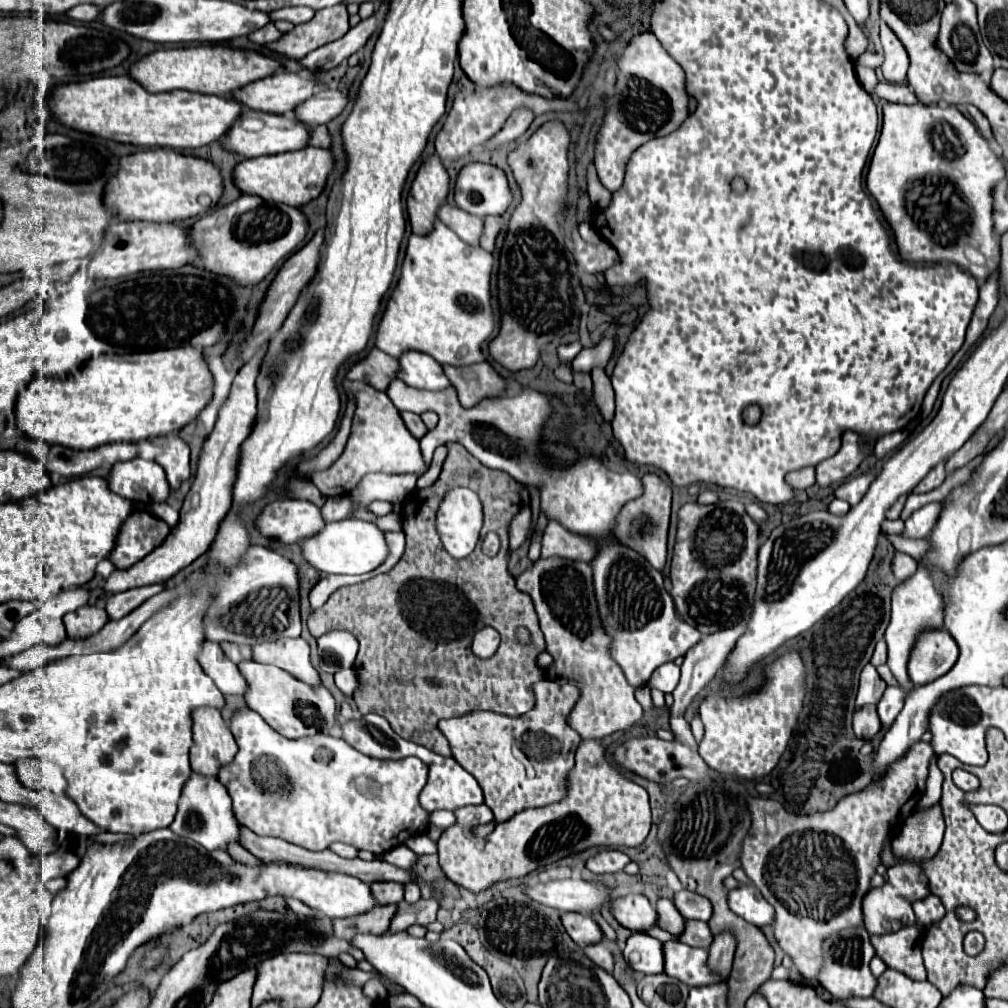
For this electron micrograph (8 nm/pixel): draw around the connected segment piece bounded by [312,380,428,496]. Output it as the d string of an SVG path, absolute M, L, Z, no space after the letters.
M344 382L346 392L356 396L356 412L352 420L352 432L340 458L324 472L316 472L312 482L324 496L340 496L352 492L368 472L384 474L424 474L428 470L418 440L408 432L398 408L384 394L368 386L366 382Z

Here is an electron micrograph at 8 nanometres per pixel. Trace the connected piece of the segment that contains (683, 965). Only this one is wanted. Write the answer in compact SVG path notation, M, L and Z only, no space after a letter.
M666 942L664 944L664 972L672 978L678 978L686 982L688 986L708 986L722 982L722 976L718 972L712 972L708 966L708 950L704 948L692 948L682 942Z

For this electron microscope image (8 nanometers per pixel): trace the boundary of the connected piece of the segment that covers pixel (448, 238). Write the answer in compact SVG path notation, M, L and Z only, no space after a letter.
M440 220L428 236L412 234L398 286L376 332L376 348L396 360L404 352L416 350L450 366L484 362L482 344L500 322L500 312L492 302L495 291L490 286L496 264L490 252L468 246Z

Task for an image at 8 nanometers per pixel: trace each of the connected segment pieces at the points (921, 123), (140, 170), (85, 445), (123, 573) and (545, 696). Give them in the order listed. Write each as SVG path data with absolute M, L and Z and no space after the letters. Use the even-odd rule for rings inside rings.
M940 100L940 102L936 102L936 104L929 104L929 106L920 104L920 102L916 102L916 104L888 102L884 104L882 134L880 134L878 146L876 146L876 150L874 150L874 156L872 156L872 162L870 162L870 170L868 170L865 184L869 192L868 194L880 204L880 210L884 212L884 220L888 223L888 227L894 230L892 236L895 238L897 252L906 262L954 262L954 264L962 266L966 272L970 272L972 276L976 276L978 282L986 282L988 276L998 270L998 262L1000 262L1000 242L998 242L998 238L996 238L996 232L994 232L994 218L992 218L992 214L994 214L994 194L992 194L992 192L994 192L994 186L996 186L1002 178L1006 178L1006 168L1004 168L1002 160L990 150L986 138L982 138L982 136L978 134L974 122L968 120L968 118L958 110L959 106L952 105L954 104L948 104L948 102L944 102L944 100ZM936 126L938 126L938 150L936 150L934 140L932 140L932 134L934 134ZM968 244L974 246L978 252L982 252L982 254L986 256L986 266L984 266L984 268L982 268L982 266L976 266L976 264L972 264L972 262L968 262L968 258L964 256L964 248L966 248Z
M154 148L122 158L118 174L106 186L104 202L116 214L116 220L178 222L204 216L216 206L222 194L222 174L210 160L184 156L172 148Z
M198 348L156 350L150 354L106 354L102 358L92 358L90 366L86 366L82 374L74 374L74 378L64 378L58 382L34 378L18 396L14 424L26 436L74 450L94 450L112 442L136 444L140 440L152 440L178 432L186 424L194 422L212 400L212 384L214 378L210 366L204 360L204 352Z
M262 350L256 356L252 356L234 378L230 396L222 406L218 422L204 444L204 454L200 460L198 474L180 510L180 524L170 532L170 538L166 538L166 542L158 546L158 550L152 550L146 558L142 558L142 562L126 570L114 570L104 584L106 594L124 592L136 586L166 582L208 550L210 542L214 540L214 526L218 526L218 518L222 518L222 514L226 514L226 510L230 508L230 482L234 482L234 454L238 454L238 446L248 438L250 426L254 424L256 418L254 382L258 376L258 362L262 362Z
M542 680L534 684L534 694L534 708L518 718L472 710L464 716L438 722L440 732L450 742L454 760L478 780L484 802L494 812L498 824L526 808L560 802L568 794L568 774L574 768L574 752L582 742L580 734L570 728L568 716L578 702L580 688L576 684Z

